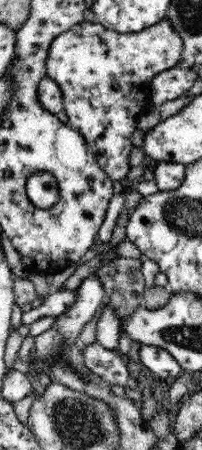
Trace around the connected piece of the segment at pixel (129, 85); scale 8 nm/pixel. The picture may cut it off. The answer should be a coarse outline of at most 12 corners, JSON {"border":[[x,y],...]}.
{"border":[[168,16],[129,33],[84,21],[45,69],[66,126],[112,180],[180,63]]}

